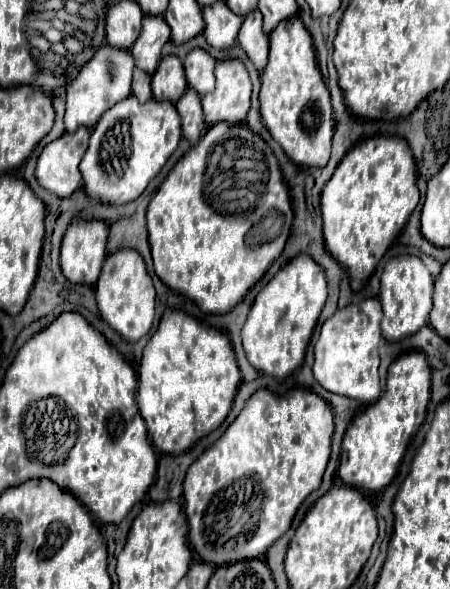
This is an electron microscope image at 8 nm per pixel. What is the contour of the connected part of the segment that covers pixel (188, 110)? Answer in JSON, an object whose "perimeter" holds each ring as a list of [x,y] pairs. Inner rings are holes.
{"perimeter":[[[187,91],[177,103],[175,103],[179,115],[181,115],[181,129],[183,137],[191,143],[197,145],[201,135],[205,133],[207,125],[203,123],[203,111],[201,111],[201,97],[195,95],[195,91]]]}

